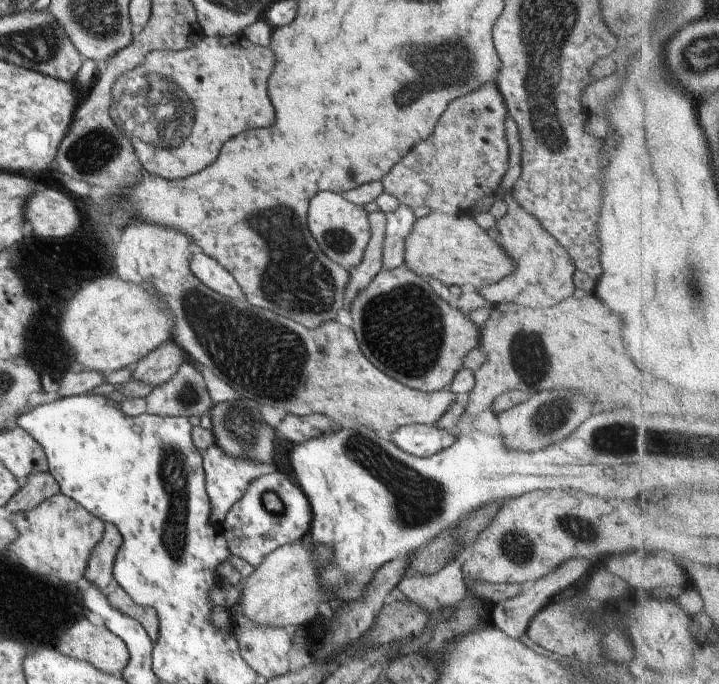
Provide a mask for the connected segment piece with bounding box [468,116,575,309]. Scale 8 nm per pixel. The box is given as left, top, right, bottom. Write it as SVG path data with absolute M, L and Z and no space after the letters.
M508 116L505 122L505 133L508 141L508 170L504 173L504 178L496 190L496 194L480 198L472 213L468 216L474 217L478 213L489 211L490 207L498 198L502 198L507 202L508 212L504 218L496 219L496 228L498 229L498 244L502 246L502 250L512 258L516 270L512 274L508 274L506 278L502 278L500 282L484 286L479 290L480 296L488 302L490 306L501 304L517 304L537 309L549 307L559 302L562 298L568 298L574 294L574 283L572 283L572 272L574 272L574 264L570 262L568 254L564 254L560 242L552 237L550 232L544 230L544 226L538 222L538 218L530 212L526 212L524 208L520 208L520 204L514 200L511 188L518 182L520 174L522 174L522 142L520 142L520 130L514 122L514 118Z

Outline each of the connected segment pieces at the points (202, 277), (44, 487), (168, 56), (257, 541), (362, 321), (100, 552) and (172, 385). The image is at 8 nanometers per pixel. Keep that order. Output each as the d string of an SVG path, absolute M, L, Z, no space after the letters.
M196 250L190 259L190 270L202 284L210 290L220 293L226 298L242 298L242 292L238 290L236 280L224 267L216 260L212 260L207 254Z
M50 473L32 474L26 484L20 487L20 490L14 494L6 504L6 511L11 515L16 512L24 512L24 510L32 510L38 504L42 504L44 500L48 500L50 496L60 494L60 486L54 480Z
M237 33L231 37L223 36L208 36L205 35L202 40L186 50L179 51L154 51L150 52L144 60L144 64L138 66L134 70L130 70L121 76L120 83L117 86L116 93L113 97L113 115L117 121L120 122L122 130L126 131L126 136L130 138L132 146L138 156L138 160L142 162L144 171L149 172L151 175L162 177L165 179L183 179L198 174L201 170L204 170L208 164L212 164L216 158L218 158L218 152L220 148L226 142L230 140L232 136L244 132L244 130L254 130L254 128L268 128L274 124L274 110L272 110L272 104L268 100L268 94L266 94L266 86L268 86L268 78L274 70L274 64L276 64L276 54L272 52L270 46L258 46L258 44L252 44L248 41L242 33Z
M276 471L248 484L246 494L228 510L220 529L229 542L234 558L256 568L274 550L300 538L307 538L312 515L310 501L304 491L286 474Z
M405 265L394 270L381 268L366 288L358 288L357 291L349 309L353 320L351 327L360 350L376 368L384 370L390 378L404 386L427 393L448 386L456 373L464 367L466 354L480 346L481 327L476 326L468 314L464 314L453 303L442 300L427 280L414 274Z
M105 523L102 540L96 544L88 559L83 582L96 584L98 590L107 592L115 583L113 568L116 555L122 546L122 534L115 524Z
M185 360L184 364L178 368L178 372L162 384L154 387L154 390L146 398L147 410L150 414L160 414L160 416L186 416L196 420L206 412L211 410L210 393L206 388L206 381L202 373L193 365L190 360Z

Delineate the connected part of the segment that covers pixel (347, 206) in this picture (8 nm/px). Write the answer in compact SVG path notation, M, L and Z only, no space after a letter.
M318 192L310 200L308 210L308 228L316 242L320 244L322 252L340 264L345 269L352 270L356 264L360 264L364 258L364 250L371 238L368 215L363 206L346 200L341 194L334 192Z

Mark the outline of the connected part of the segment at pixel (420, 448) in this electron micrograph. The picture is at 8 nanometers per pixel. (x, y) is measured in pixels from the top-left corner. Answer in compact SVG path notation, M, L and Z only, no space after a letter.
M406 425L394 431L392 442L412 456L429 457L456 442L458 434L448 431L436 425Z

